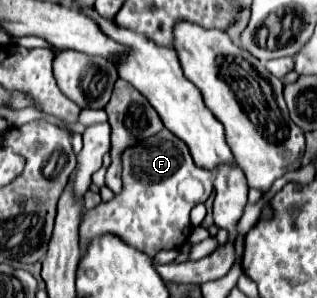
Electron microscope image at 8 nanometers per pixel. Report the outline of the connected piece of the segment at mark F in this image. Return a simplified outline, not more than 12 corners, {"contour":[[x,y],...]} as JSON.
{"contour":[[163,128],[123,152],[123,192],[85,210],[153,258],[193,230],[213,174]]}

